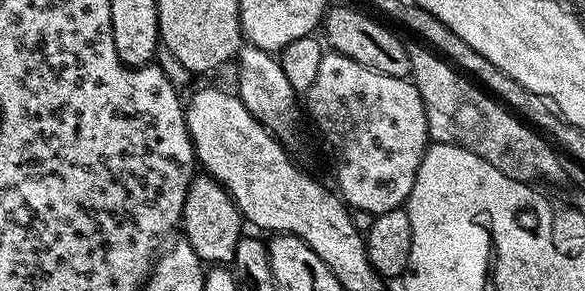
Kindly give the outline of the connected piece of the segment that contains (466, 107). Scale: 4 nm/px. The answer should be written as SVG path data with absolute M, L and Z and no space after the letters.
M416 44L407 47L410 76L424 105L428 135L434 144L462 146L516 181L533 183L538 176L555 179L560 175L559 159L540 132L434 50Z

